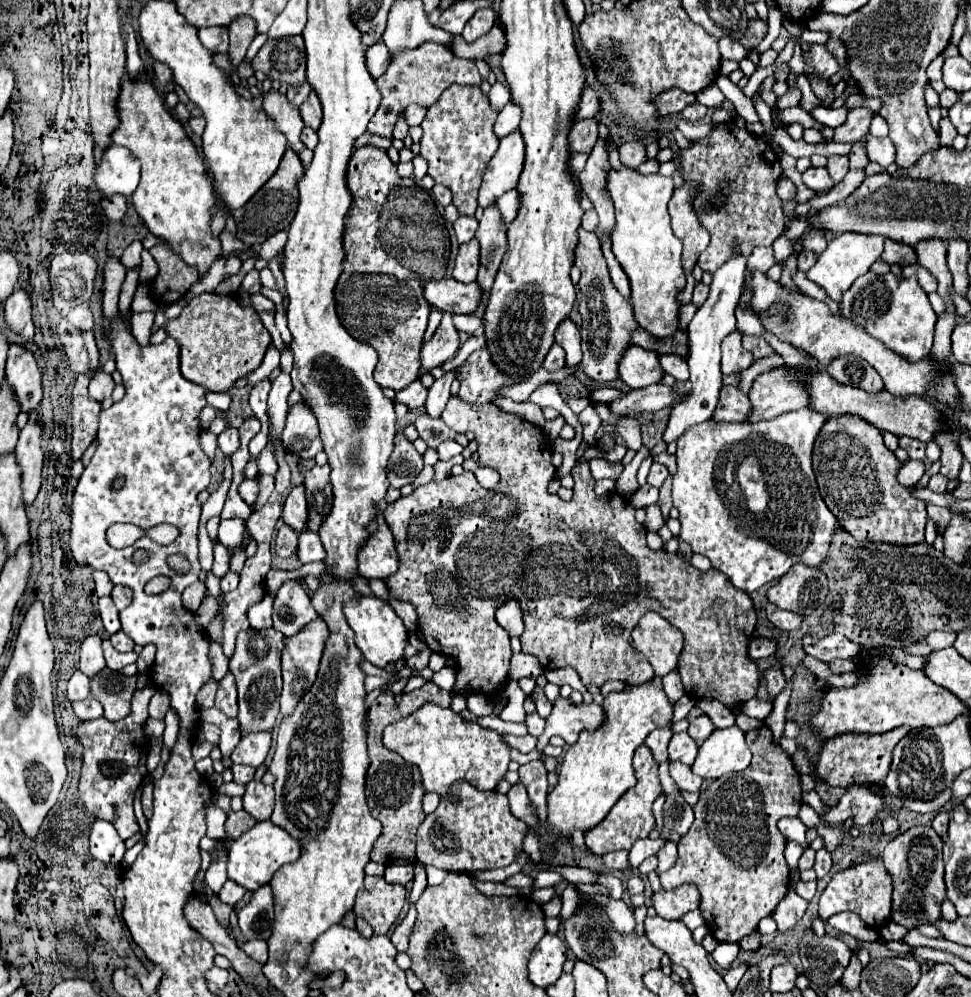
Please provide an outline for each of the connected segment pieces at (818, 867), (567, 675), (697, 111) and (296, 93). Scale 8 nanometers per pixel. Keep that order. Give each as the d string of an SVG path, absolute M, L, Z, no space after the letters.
M820 849L816 851L816 863L814 863L814 871L816 871L816 877L822 879L832 867L832 859L830 859L830 853L826 849Z
M562 667L562 669L552 669L552 671L546 671L544 673L548 683L554 683L554 685L564 685L568 683L574 691L580 691L580 693L586 693L586 685L580 681L578 673L572 669L572 667Z
M696 103L696 105L690 105L688 109L684 109L684 111L680 113L680 117L682 117L682 119L686 119L686 121L692 121L692 123L696 123L696 121L704 119L704 115L706 115L706 107L704 107L704 105L700 105L700 103Z
M304 83L304 85L300 85L300 87L288 87L288 101L294 105L294 107L300 107L302 105L302 101L308 97L308 93L310 93L310 85L308 83Z

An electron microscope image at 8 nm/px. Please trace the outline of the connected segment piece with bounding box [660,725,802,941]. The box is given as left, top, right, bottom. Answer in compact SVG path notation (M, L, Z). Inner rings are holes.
M762 725L754 731L746 733L748 749L752 751L752 763L740 775L724 775L716 779L706 791L700 793L698 803L694 805L694 823L686 835L682 835L678 843L678 861L666 873L660 873L662 887L666 891L676 889L684 883L696 885L702 901L700 911L706 919L706 927L712 937L718 941L740 941L742 937L756 931L758 921L762 917L772 915L776 905L788 893L790 883L790 867L784 859L786 839L778 831L776 821L784 815L798 815L802 805L802 789L800 789L800 773L794 769L792 759L772 741L772 731Z

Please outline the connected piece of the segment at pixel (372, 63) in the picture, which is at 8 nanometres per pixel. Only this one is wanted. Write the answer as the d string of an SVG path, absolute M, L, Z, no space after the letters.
M382 41L372 45L372 47L368 47L366 65L368 65L368 71L372 73L374 79L378 79L386 71L388 63L390 63L390 53L388 53L388 47Z

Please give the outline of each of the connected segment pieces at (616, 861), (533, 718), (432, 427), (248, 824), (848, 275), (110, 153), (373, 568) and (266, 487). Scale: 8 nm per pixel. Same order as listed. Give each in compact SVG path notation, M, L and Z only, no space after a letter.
M622 849L622 851L612 851L612 853L604 855L602 859L604 859L604 865L606 865L608 869L612 869L612 871L632 869L632 867L628 865L628 851L626 851L626 849Z
M538 713L528 715L528 719L526 719L526 727L528 727L530 735L540 737L540 735L544 733L544 729L546 729L546 719L544 719L544 717L540 717Z
M424 411L416 421L414 421L414 427L418 429L420 433L420 439L426 441L426 445L430 449L436 449L442 441L448 441L448 439L454 439L458 441L458 435L456 431L452 431L442 419L434 419L434 417L428 417L428 413Z
M230 811L228 819L226 819L226 835L236 841L242 833L246 833L248 829L252 829L256 825L256 821L246 813L246 811Z
M842 233L838 237L834 237L828 243L828 249L818 257L816 265L812 269L808 269L808 279L818 283L820 287L826 289L826 293L834 299L840 301L844 291L864 273L868 273L870 265L874 261L880 259L882 249L884 249L884 237L880 235L862 235L862 233Z
M108 145L94 167L94 183L104 195L132 195L140 181L140 161L122 145Z
M376 505L376 531L370 535L370 541L364 541L358 553L358 573L366 579L386 579L398 569L398 555L394 551L392 533L382 517L380 505Z
M258 475L258 499L254 503L254 509L262 509L268 501L268 497L272 495L272 489L274 489L274 477L264 477L264 475Z

